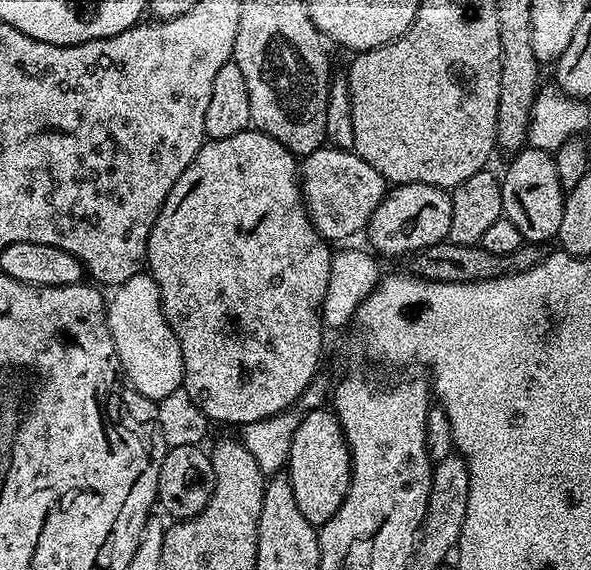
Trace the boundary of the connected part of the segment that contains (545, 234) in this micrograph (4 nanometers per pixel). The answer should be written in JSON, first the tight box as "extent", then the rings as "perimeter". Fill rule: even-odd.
{"extent":[501,146,566,243],"perimeter":[[[526,146],[516,152],[501,179],[501,210],[504,218],[509,219],[527,243],[544,243],[556,240],[559,221],[563,221],[566,192],[562,190],[556,173],[556,161],[548,151]]]}

